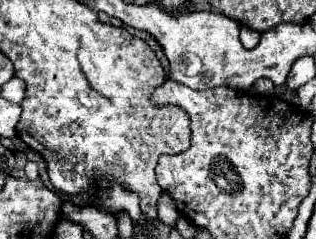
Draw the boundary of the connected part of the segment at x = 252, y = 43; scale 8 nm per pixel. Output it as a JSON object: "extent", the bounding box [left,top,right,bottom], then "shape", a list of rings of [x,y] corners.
{"extent":[240,27,260,49],"shape":[[[242,27],[242,31],[240,31],[240,37],[242,37],[242,45],[244,45],[246,49],[252,49],[252,47],[256,47],[256,45],[258,45],[258,41],[260,41],[260,33],[256,33],[256,31],[250,31],[250,29],[246,29],[246,27]]]}

